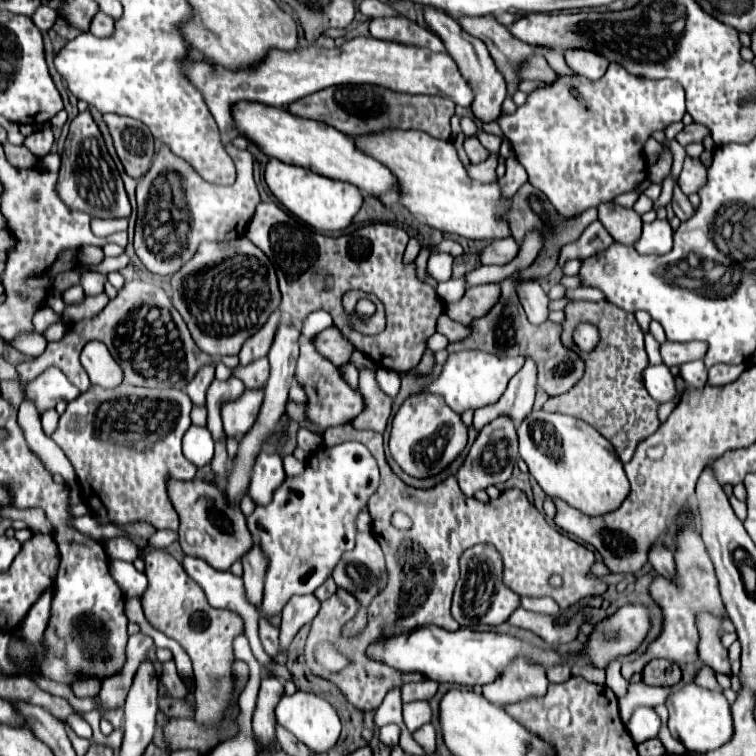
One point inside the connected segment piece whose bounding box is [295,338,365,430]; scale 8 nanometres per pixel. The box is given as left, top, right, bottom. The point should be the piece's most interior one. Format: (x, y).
(331, 401)

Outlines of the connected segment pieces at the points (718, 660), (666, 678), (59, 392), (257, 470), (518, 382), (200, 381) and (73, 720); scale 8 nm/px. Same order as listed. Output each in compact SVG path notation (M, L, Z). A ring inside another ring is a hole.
M701 614L701 618L697 620L699 626L699 656L701 660L711 666L717 674L725 674L731 676L731 662L728 658L728 651L721 642L721 630L731 632L731 628L735 628L729 620L721 620L713 618L711 614Z
M653 660L643 670L643 682L653 686L675 686L681 682L681 668L669 660Z
M47 368L27 386L23 386L23 400L31 400L39 414L47 412L57 402L71 402L79 396L79 390L67 382L67 376L59 368Z
M261 452L251 474L249 484L249 496L255 500L255 504L269 504L273 498L273 492L283 484L285 472L281 456L275 452Z
M527 358L525 366L511 378L505 394L495 404L475 410L473 426L477 430L481 430L485 424L489 424L491 420L499 418L499 416L509 416L515 424L523 422L533 408L535 388L537 388L535 362L531 358Z
M207 364L187 384L185 392L189 394L189 398L193 400L193 404L205 404L205 392L207 392L209 384L213 382L213 378L215 378L215 364Z
M73 712L65 722L69 724L69 728L71 728L77 736L81 736L81 738L91 738L91 726L89 726L89 722L87 722L81 714Z

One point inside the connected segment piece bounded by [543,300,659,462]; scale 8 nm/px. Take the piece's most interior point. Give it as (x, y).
(611, 396)

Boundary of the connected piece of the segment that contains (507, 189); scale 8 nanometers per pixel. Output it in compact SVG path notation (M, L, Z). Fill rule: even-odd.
M507 158L505 164L507 164L507 172L503 178L499 178L499 186L501 186L501 192L507 198L511 198L527 182L527 174L525 174L525 168L517 162L517 158Z

